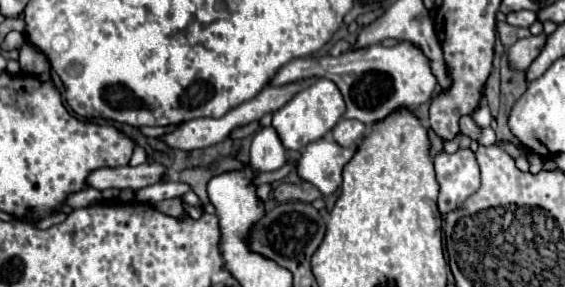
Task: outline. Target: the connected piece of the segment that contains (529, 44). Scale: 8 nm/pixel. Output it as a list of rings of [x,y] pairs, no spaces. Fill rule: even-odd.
[[[531,35],[525,39],[519,39],[515,45],[509,47],[509,59],[511,59],[511,67],[513,69],[527,69],[537,55],[541,53],[541,49],[545,47],[547,35]]]

